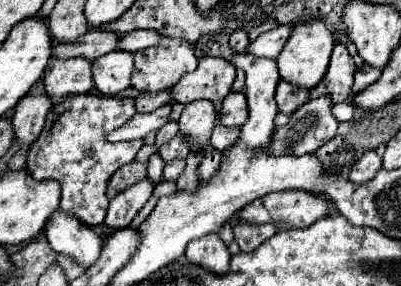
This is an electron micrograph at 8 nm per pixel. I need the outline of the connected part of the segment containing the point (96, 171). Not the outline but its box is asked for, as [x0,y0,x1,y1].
[26,94,144,226]

